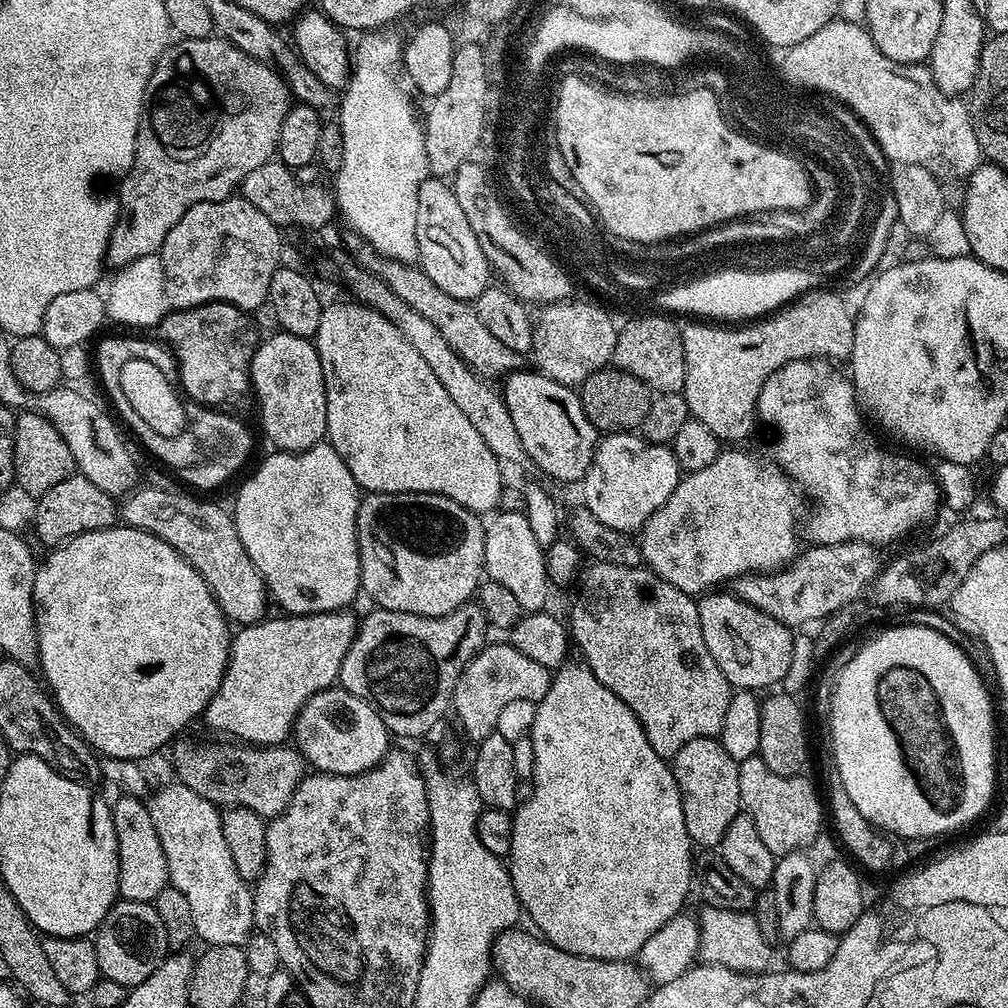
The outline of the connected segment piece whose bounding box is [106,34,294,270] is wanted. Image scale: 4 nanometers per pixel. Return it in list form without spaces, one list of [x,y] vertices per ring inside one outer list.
[[[213,34],[206,38],[194,38],[193,40],[180,38],[171,46],[165,48],[156,64],[154,74],[146,86],[144,117],[141,119],[140,133],[136,139],[136,157],[132,163],[132,168],[118,184],[118,187],[120,187],[120,192],[118,191],[118,211],[116,213],[116,225],[108,239],[107,267],[109,269],[112,267],[112,270],[119,270],[127,264],[133,264],[138,258],[157,255],[171,228],[179,220],[185,219],[188,208],[196,203],[218,202],[233,195],[246,178],[246,174],[252,173],[257,166],[262,166],[267,160],[271,160],[277,155],[278,138],[282,134],[282,118],[286,118],[288,109],[292,107],[293,103],[292,91],[288,89],[288,83],[280,77],[280,73],[276,69],[271,68],[269,64],[258,62],[258,58],[250,58],[250,54],[238,50],[238,46],[234,46],[219,35]]]

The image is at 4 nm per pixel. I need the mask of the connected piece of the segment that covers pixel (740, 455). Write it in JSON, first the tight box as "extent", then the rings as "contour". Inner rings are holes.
{"extent":[640,451,805,594],"contour":[[[721,451],[710,466],[681,478],[674,494],[640,529],[643,563],[658,578],[689,594],[707,593],[748,572],[775,572],[798,555],[796,527],[801,527],[805,515],[803,495],[796,481],[771,459],[759,460],[748,452]]]}

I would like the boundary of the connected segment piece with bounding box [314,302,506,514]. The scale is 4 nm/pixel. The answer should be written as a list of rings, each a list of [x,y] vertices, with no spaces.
[[[325,303],[320,309],[320,321],[314,337],[316,353],[322,362],[322,374],[326,386],[327,443],[331,444],[333,450],[340,455],[342,462],[346,462],[350,474],[354,474],[354,482],[365,493],[433,492],[439,496],[448,496],[454,502],[458,502],[458,506],[466,506],[466,510],[471,512],[485,514],[484,512],[489,511],[488,513],[491,513],[499,505],[500,494],[506,485],[506,480],[500,477],[501,461],[496,459],[490,446],[486,446],[486,442],[482,442],[482,434],[478,434],[478,430],[474,430],[474,425],[466,419],[466,414],[462,414],[462,410],[458,410],[458,405],[451,400],[450,394],[446,394],[442,382],[438,382],[438,378],[431,372],[430,366],[426,366],[426,361],[418,355],[418,350],[414,350],[414,346],[410,346],[410,342],[406,342],[402,330],[398,330],[398,326],[394,326],[394,322],[390,322],[367,304],[351,303]]]

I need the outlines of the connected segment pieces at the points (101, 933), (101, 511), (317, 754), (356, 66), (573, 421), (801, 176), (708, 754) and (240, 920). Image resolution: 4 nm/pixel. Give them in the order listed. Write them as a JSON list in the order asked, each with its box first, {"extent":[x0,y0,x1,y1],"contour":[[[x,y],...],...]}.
[{"extent":[94,899,170,990],"contour":[[[117,899],[116,905],[102,918],[94,933],[94,943],[98,954],[98,966],[103,979],[118,982],[125,990],[138,987],[169,955],[170,945],[166,926],[158,914],[155,903],[130,902]]]},{"extent":[34,474,118,546],"contour":[[[73,474],[58,486],[53,486],[46,490],[36,501],[36,517],[34,530],[36,536],[47,546],[55,546],[64,543],[71,536],[77,536],[83,532],[93,532],[103,528],[111,528],[118,520],[118,504],[106,490],[98,490],[94,482],[90,482],[86,477]]]},{"extent":[294,686,390,776],"contour":[[[339,686],[327,688],[311,696],[306,706],[302,706],[294,729],[295,747],[305,761],[311,767],[313,764],[316,767],[313,769],[317,773],[334,776],[359,776],[361,772],[369,772],[390,751],[388,740],[390,741],[388,727],[384,725],[384,720],[376,713],[376,710],[362,698],[350,694]]]},{"extent":[334,30,430,265],"contour":[[[372,30],[367,34],[359,37],[360,45],[355,45],[354,48],[354,63],[350,73],[350,79],[347,88],[343,89],[341,98],[338,100],[338,108],[340,104],[340,117],[338,123],[342,130],[342,142],[344,143],[344,153],[342,154],[342,166],[339,172],[335,173],[334,180],[334,195],[336,197],[336,207],[339,215],[344,216],[344,220],[348,223],[347,227],[356,231],[362,238],[366,238],[366,242],[370,242],[370,246],[374,246],[374,250],[379,256],[386,258],[394,258],[403,264],[415,265],[420,258],[420,251],[418,250],[418,186],[422,186],[424,180],[429,179],[430,173],[428,171],[428,159],[426,158],[426,146],[424,145],[424,129],[421,121],[412,110],[412,104],[408,101],[406,93],[400,89],[400,84],[396,81],[396,68],[398,72],[398,65],[402,60],[402,40],[399,40],[392,30]]]},{"extent":[502,370,598,481],"contour":[[[539,370],[510,372],[503,377],[502,395],[510,419],[522,438],[529,461],[552,480],[583,481],[598,443],[596,428],[586,418],[579,395],[569,385],[559,384]]]},{"extent":[560,80,814,245],"contour":[[[568,80],[561,93],[560,102],[560,142],[564,147],[564,154],[568,162],[576,171],[589,196],[596,202],[597,207],[604,213],[604,219],[608,221],[610,230],[620,233],[622,236],[635,237],[635,242],[643,245],[657,244],[657,237],[667,236],[669,233],[682,232],[685,229],[691,234],[704,229],[715,228],[721,224],[729,223],[741,218],[752,218],[757,214],[766,212],[799,212],[812,202],[814,195],[813,183],[809,179],[808,171],[796,156],[780,151],[775,146],[769,146],[743,131],[734,129],[728,125],[724,112],[720,109],[721,97],[705,86],[698,92],[681,94],[679,99],[656,100],[654,102],[642,102],[640,100],[617,99],[615,96],[601,95],[595,88],[587,88],[580,80]]]},{"extent":[670,736,742,850],"contour":[[[707,736],[686,742],[686,746],[682,746],[682,750],[672,757],[670,767],[678,782],[686,830],[693,845],[700,850],[715,849],[726,834],[726,826],[730,826],[730,822],[734,822],[734,818],[742,812],[738,761],[726,754],[719,739]]]},{"extent":[147,782,254,945],"contour":[[[179,782],[154,793],[147,806],[166,854],[171,887],[182,890],[186,902],[190,902],[196,936],[208,936],[208,944],[247,945],[248,935],[254,932],[253,889],[249,881],[240,877],[234,858],[230,858],[222,834],[221,809]]]}]

